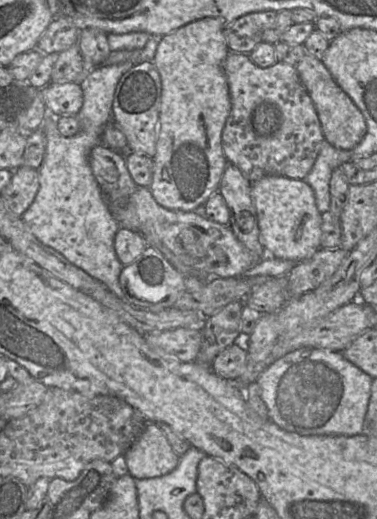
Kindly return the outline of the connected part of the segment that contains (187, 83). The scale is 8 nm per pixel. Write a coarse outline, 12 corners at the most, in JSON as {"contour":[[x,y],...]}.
{"contour":[[218,17],[159,38],[149,189],[195,211],[228,165]]}

